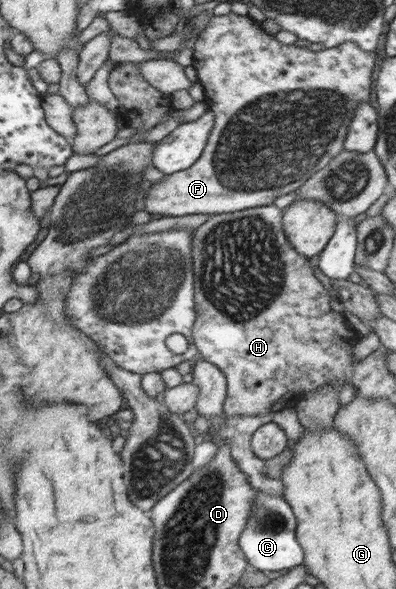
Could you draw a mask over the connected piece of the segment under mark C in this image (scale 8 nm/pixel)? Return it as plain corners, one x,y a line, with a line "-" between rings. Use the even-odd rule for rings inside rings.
256,491
256,500
251,502
250,518
239,536
239,548
247,558
250,569
288,570
303,562
303,549
295,534
296,519
286,500
280,495

